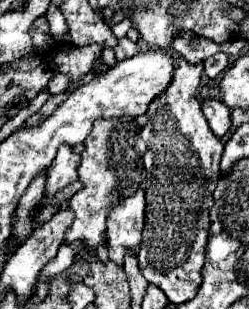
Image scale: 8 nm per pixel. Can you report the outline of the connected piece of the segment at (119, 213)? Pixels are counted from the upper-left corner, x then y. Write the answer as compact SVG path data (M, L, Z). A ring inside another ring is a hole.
M139 187L131 197L119 199L117 205L111 207L107 217L107 239L109 239L109 259L117 265L123 263L125 251L139 249L141 245L141 229L145 217L145 197Z

